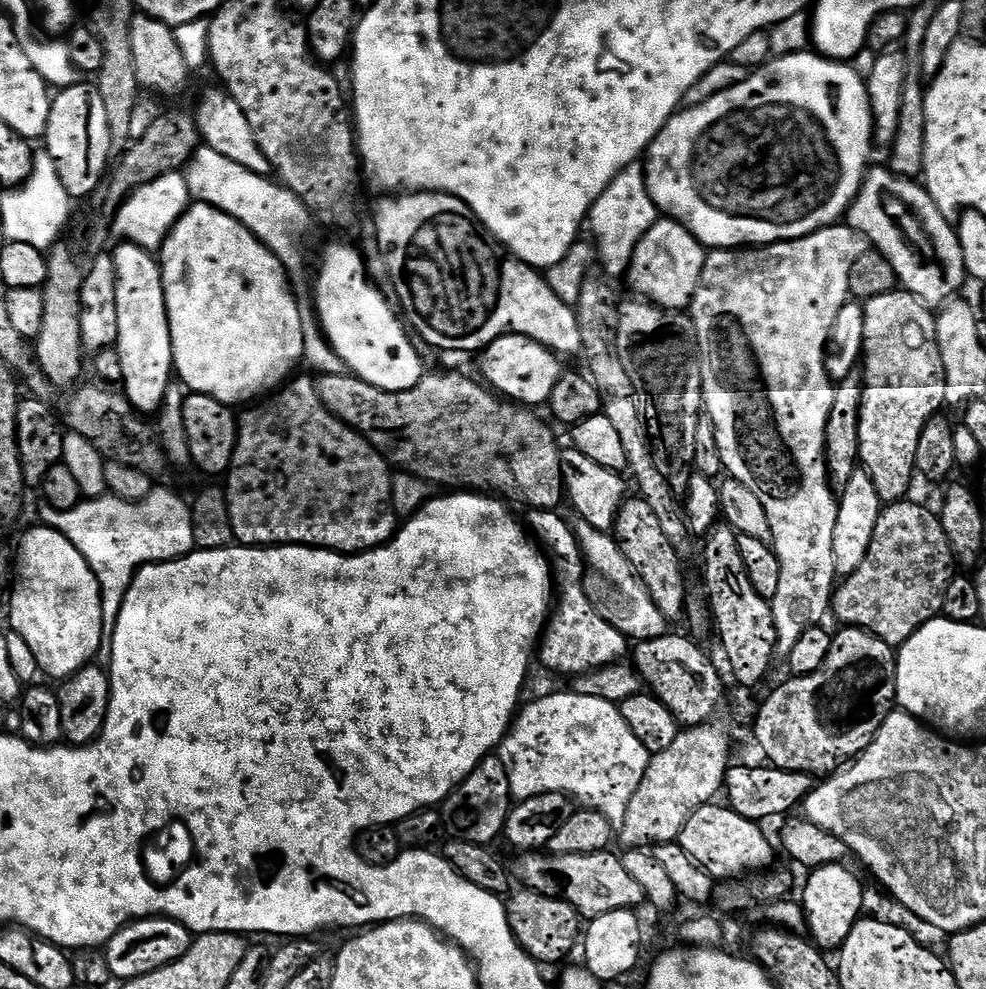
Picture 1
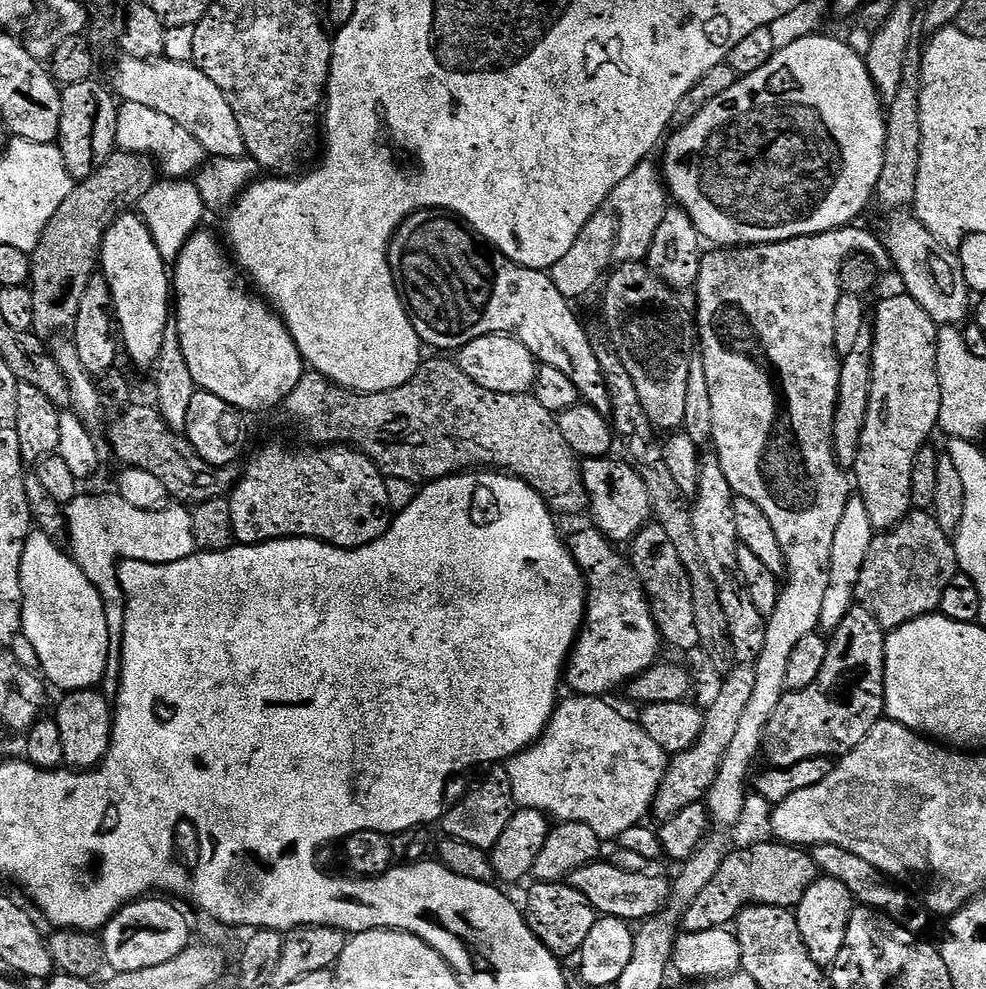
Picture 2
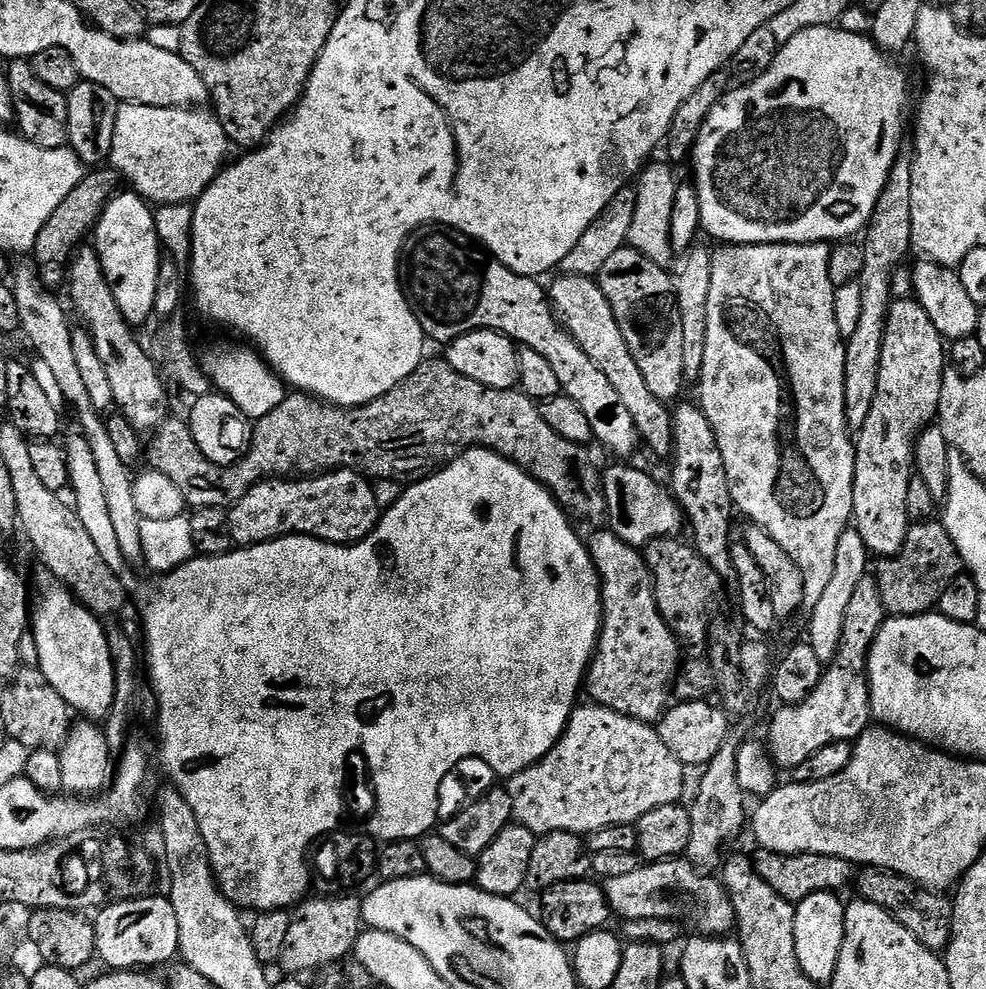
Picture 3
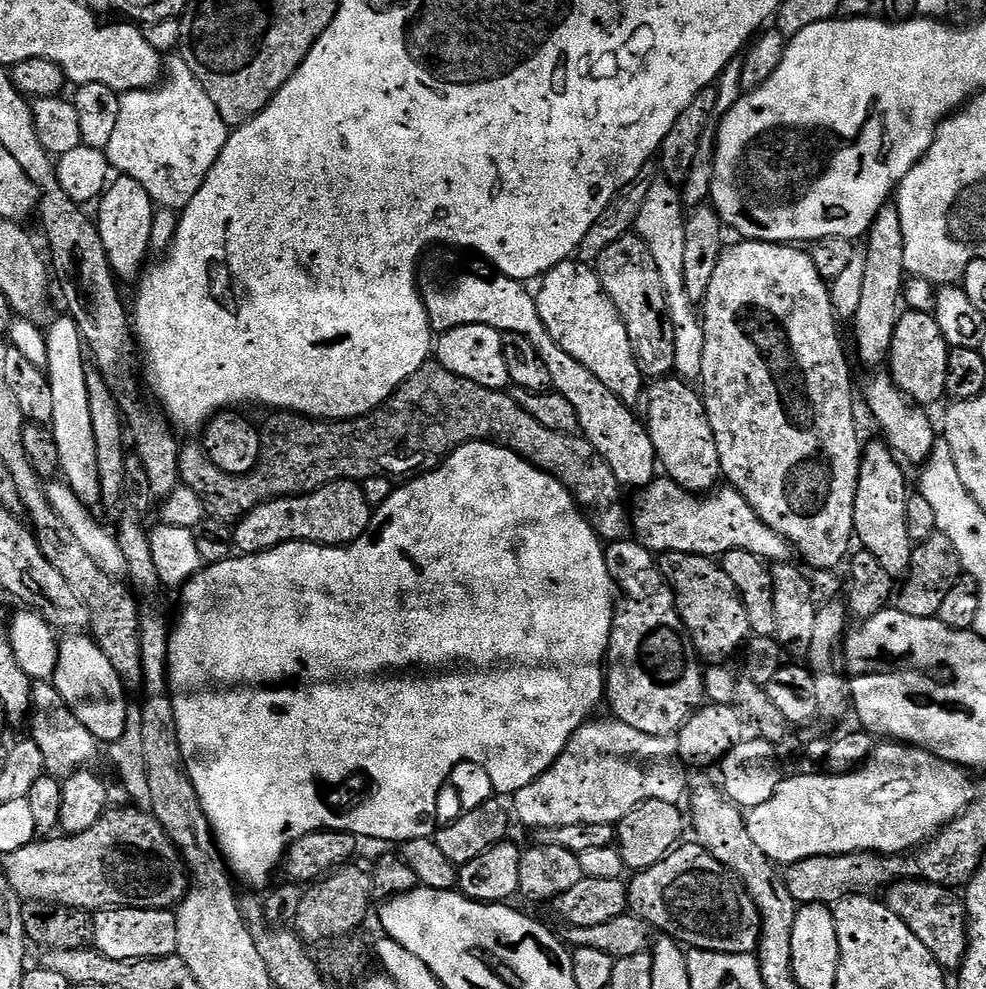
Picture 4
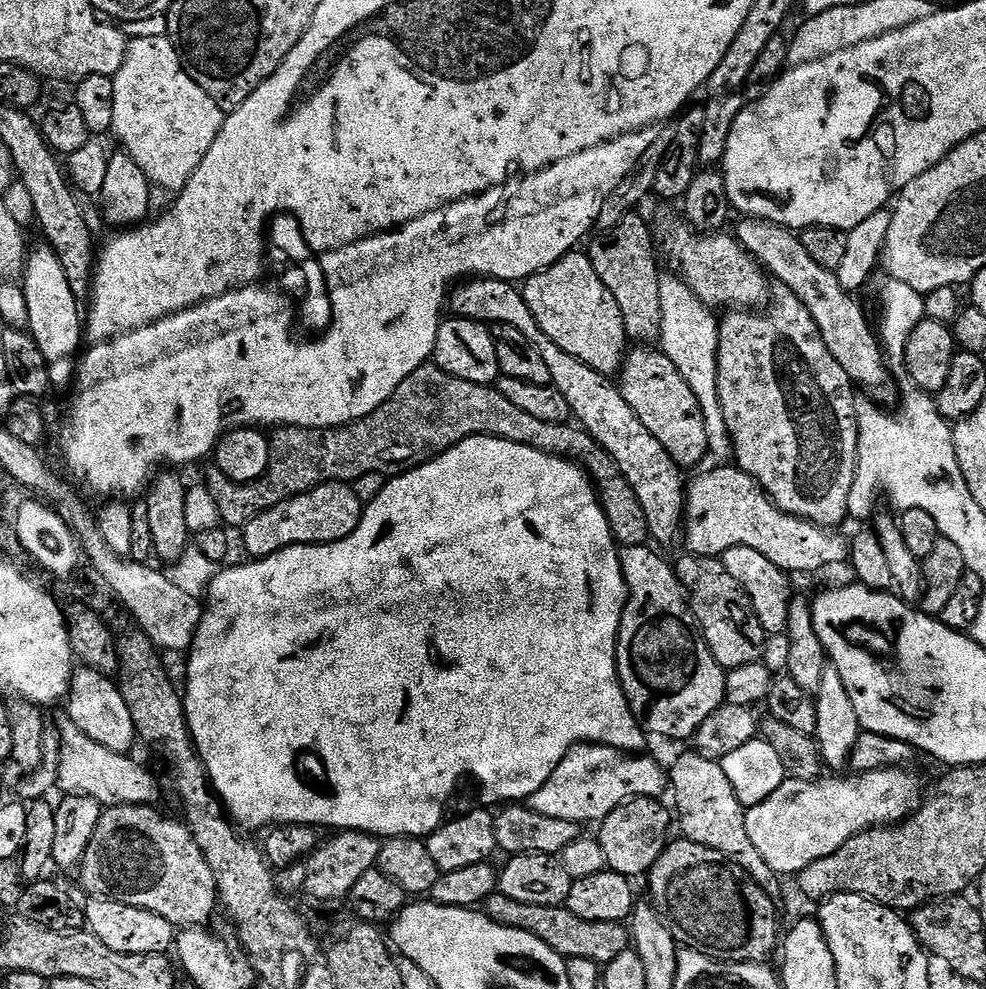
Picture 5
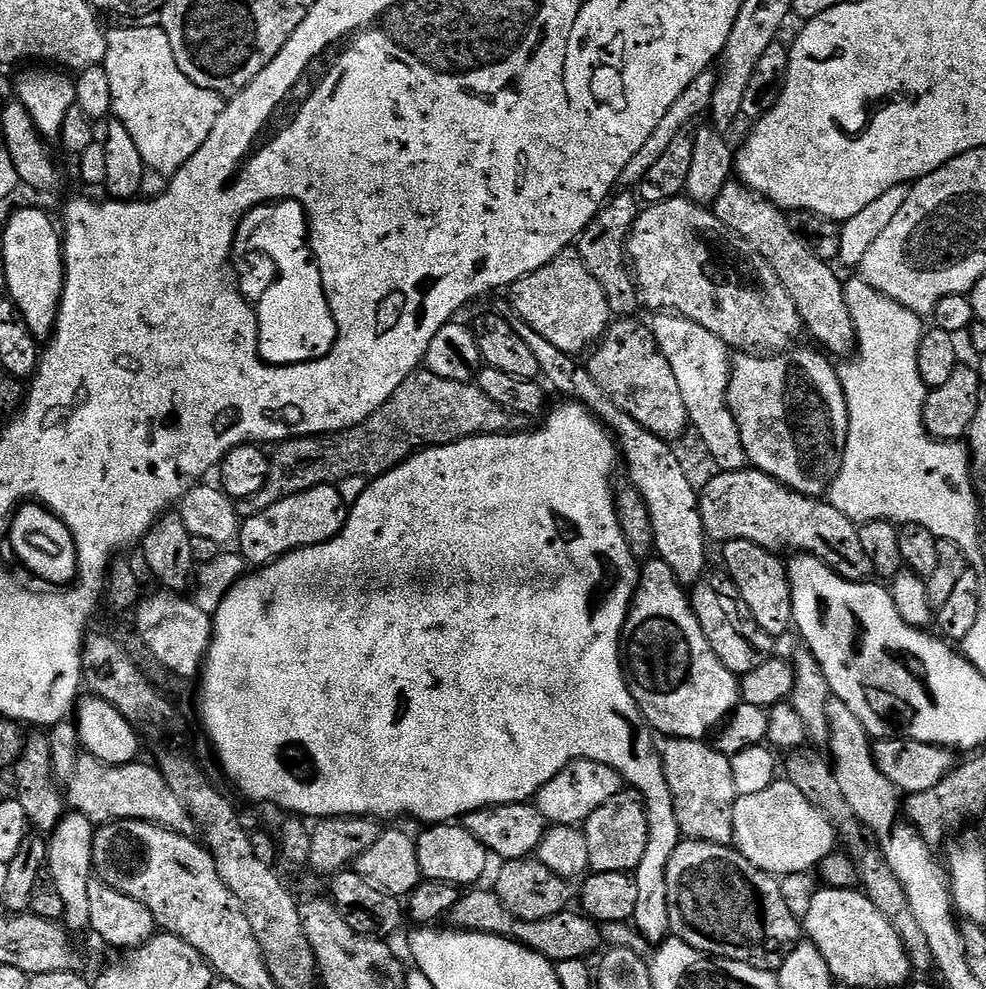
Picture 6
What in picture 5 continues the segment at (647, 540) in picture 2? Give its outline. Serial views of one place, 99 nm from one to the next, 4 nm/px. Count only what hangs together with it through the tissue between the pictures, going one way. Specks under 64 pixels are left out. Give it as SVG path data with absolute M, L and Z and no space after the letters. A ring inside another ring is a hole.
M684 554L680 561L675 561L676 577L680 579L684 586L684 591L688 597L688 607L692 609L692 617L696 619L696 627L702 633L702 639L708 643L708 649L714 654L716 661L723 666L725 670L741 668L758 664L764 658L764 643L766 633L762 622L754 619L752 607L748 605L746 594L738 582L734 582L730 570L726 570L723 559L715 556L694 556Z

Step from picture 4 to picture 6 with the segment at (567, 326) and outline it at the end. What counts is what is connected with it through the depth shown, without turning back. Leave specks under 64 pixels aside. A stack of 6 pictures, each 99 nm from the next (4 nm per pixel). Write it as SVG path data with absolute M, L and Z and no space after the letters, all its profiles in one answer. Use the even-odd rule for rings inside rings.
M576 250L558 253L549 264L526 274L518 283L511 285L511 292L512 308L521 316L519 319L529 324L538 334L542 334L542 338L546 338L550 346L558 346L558 350L569 354L581 354L580 352L584 351L587 353L589 349L599 344L614 319L614 313L606 298L604 288L598 282L598 278L590 274L590 270L584 264L584 259Z

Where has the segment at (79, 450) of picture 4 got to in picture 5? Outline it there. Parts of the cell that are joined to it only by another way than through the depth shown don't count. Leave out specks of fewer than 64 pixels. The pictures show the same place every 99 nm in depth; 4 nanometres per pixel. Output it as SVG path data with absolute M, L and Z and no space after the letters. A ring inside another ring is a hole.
M41 244L37 249L31 249L25 259L24 270L20 278L20 285L23 293L26 294L26 308L28 318L28 331L36 342L38 348L42 351L42 358L46 360L47 376L51 387L64 388L73 383L77 371L76 359L79 357L82 343L84 340L84 322L82 312L79 312L77 306L78 298L70 290L70 284L66 279L66 272L62 269L62 264L58 261L57 255L52 248L46 244Z

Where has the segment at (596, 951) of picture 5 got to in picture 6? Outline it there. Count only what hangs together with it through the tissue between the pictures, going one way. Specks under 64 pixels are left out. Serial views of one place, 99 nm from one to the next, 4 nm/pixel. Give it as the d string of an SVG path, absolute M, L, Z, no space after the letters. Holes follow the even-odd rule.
M480 890L465 891L459 902L448 913L446 920L453 929L466 932L485 932L491 936L504 936L508 940L517 940L519 944L542 954L556 964L571 960L588 960L596 951L598 951L597 953L601 951L601 925L591 916L585 916L583 911L569 910L562 914L554 914L554 918L542 918L538 922L526 922L522 918L510 914L510 910L506 910L506 906L502 906L502 902L496 896L495 891L476 891Z

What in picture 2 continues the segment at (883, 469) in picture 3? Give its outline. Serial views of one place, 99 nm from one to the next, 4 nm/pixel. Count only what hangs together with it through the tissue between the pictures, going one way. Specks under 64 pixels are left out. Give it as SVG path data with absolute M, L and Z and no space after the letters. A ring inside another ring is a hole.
M899 294L888 296L876 308L876 324L874 323L874 346L872 347L872 389L870 390L870 406L866 414L866 426L862 430L860 453L854 469L854 484L860 487L859 499L866 502L866 510L870 510L870 522L873 529L887 530L895 528L913 511L910 494L910 474L914 470L914 458L918 458L918 450L926 446L928 435L937 431L940 423L940 407L942 394L938 382L938 366L936 365L936 337L938 325L918 306L913 296Z

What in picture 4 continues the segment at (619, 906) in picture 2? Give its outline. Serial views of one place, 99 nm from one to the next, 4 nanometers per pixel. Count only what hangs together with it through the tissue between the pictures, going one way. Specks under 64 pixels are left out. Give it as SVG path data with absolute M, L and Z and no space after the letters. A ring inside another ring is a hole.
M681 843L666 858L662 858L654 866L642 869L631 878L633 880L627 881L629 909L651 924L653 929L679 940L681 945L689 949L747 956L753 955L760 947L760 910L754 898L750 898L750 894L744 891L744 883L729 868L722 866L722 862L718 862L718 858L711 856L701 844Z

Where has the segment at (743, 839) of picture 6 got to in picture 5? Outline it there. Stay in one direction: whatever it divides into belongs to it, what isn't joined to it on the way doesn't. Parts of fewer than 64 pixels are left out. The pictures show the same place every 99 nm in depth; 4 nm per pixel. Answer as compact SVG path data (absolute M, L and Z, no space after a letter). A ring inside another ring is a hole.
M907 767L883 768L873 772L861 772L852 778L856 780L785 779L784 784L778 786L778 790L770 794L770 798L766 798L766 802L758 802L758 806L745 811L746 834L750 834L754 850L758 850L762 858L766 858L766 866L770 866L777 874L798 874L806 866L810 866L810 862L818 862L818 858L834 854L838 846L850 842L850 838L854 838L860 832L867 832L869 828L895 826L907 820L920 807L925 795L923 782L908 771L912 770Z

